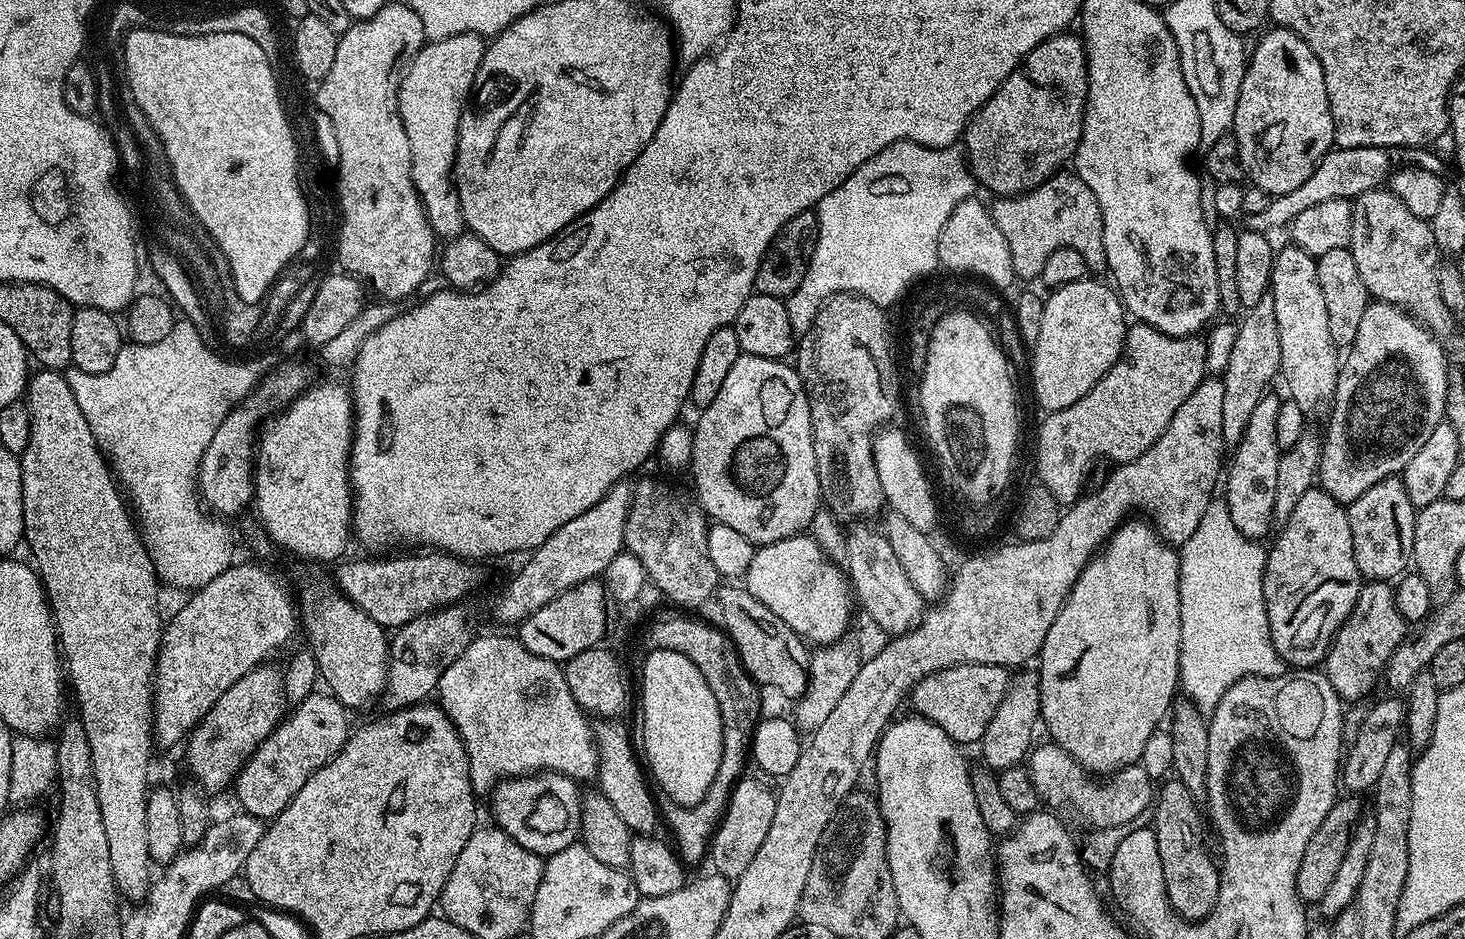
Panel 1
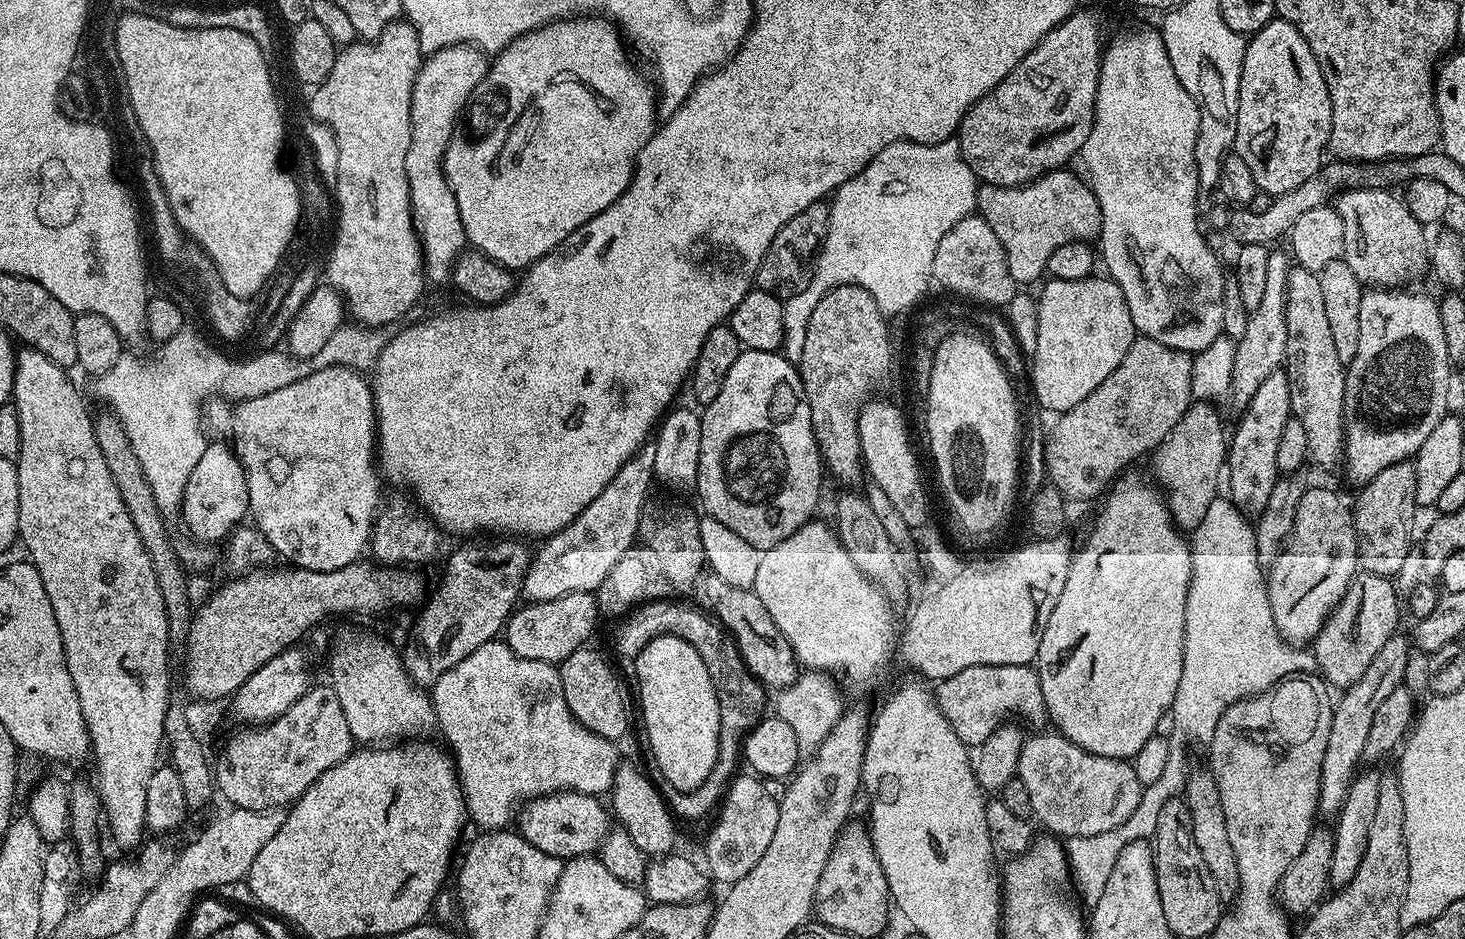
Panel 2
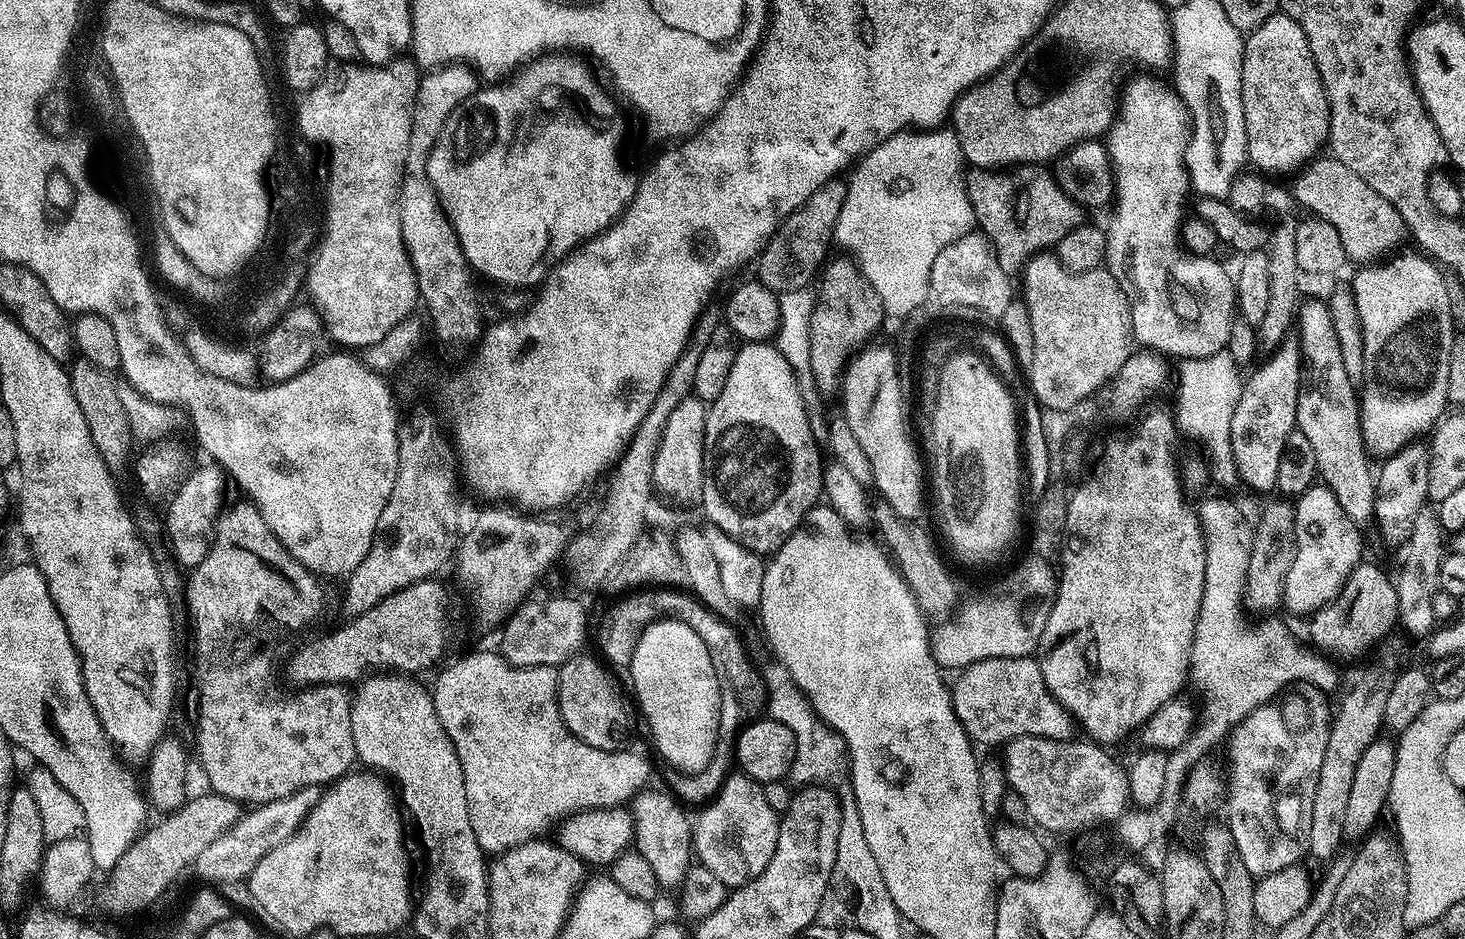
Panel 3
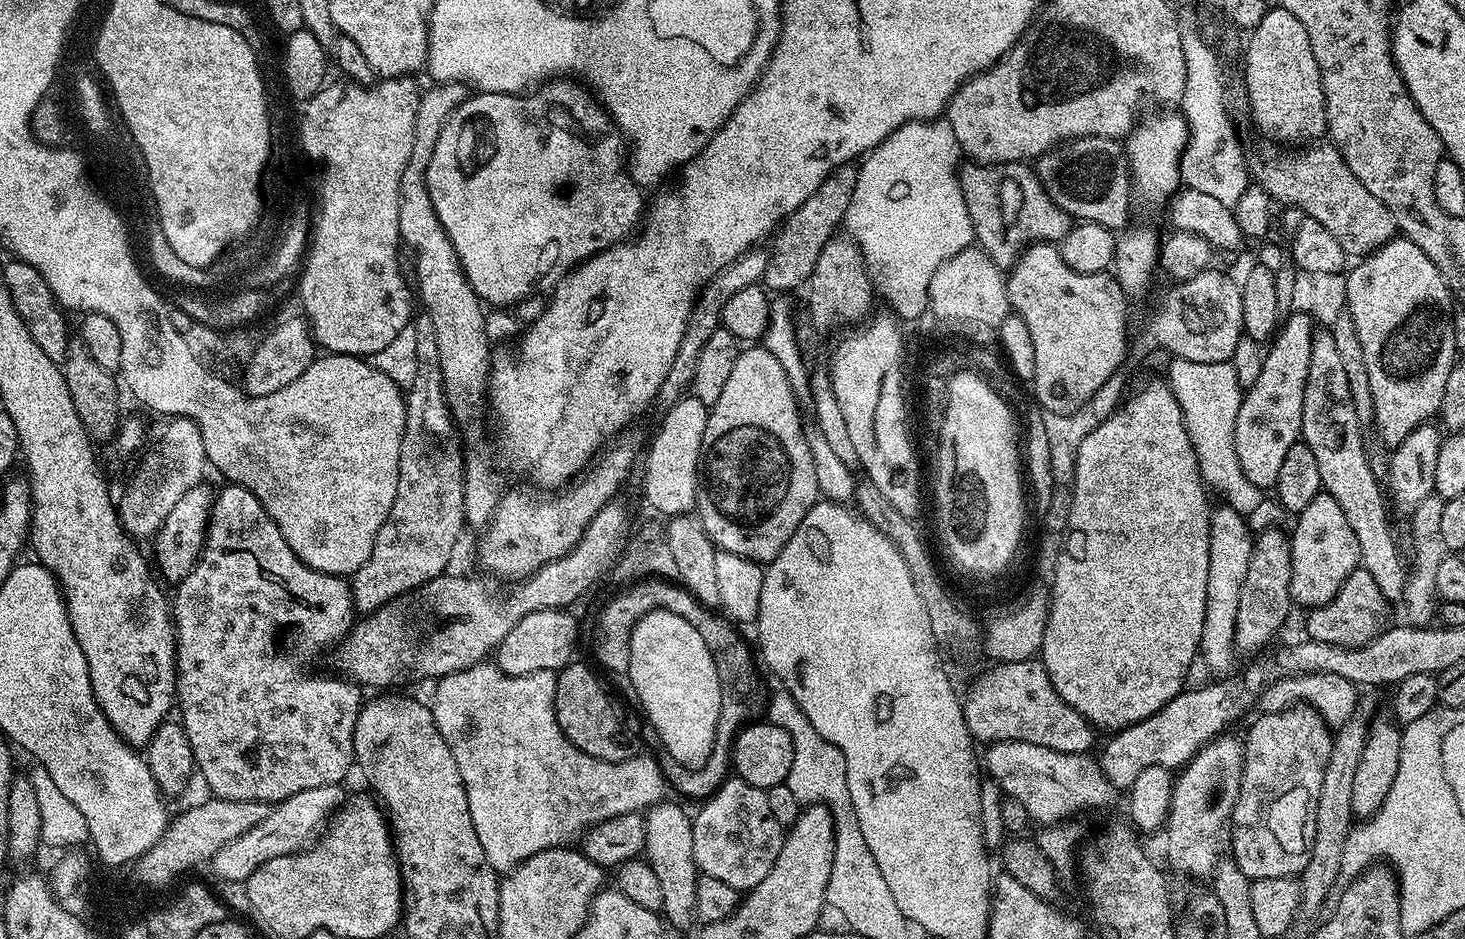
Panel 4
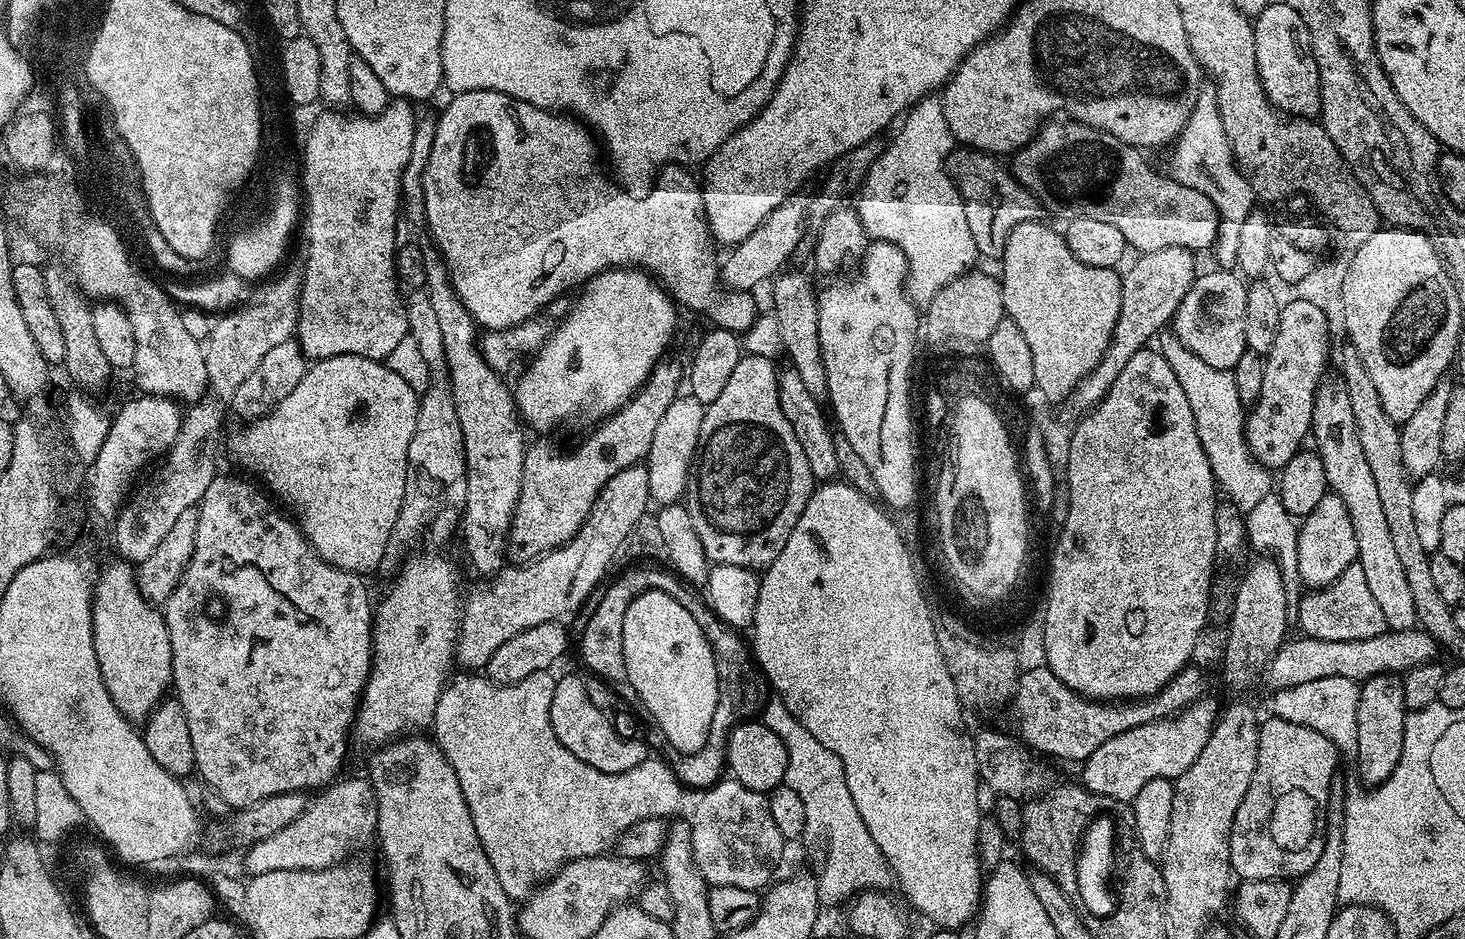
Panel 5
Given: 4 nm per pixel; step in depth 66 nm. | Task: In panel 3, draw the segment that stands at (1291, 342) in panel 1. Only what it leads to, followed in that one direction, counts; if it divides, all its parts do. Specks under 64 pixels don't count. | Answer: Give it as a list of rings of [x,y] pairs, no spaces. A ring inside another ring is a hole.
[[[1323,299],[1307,300],[1299,305],[1294,321],[1298,332],[1300,328],[1298,345],[1302,361],[1296,426],[1298,431],[1306,434],[1310,447],[1314,449],[1317,477],[1325,488],[1331,490],[1334,498],[1338,498],[1348,517],[1355,524],[1364,526],[1374,514],[1376,482],[1373,473],[1368,473],[1370,458],[1361,438],[1358,388],[1346,374],[1327,303]]]

